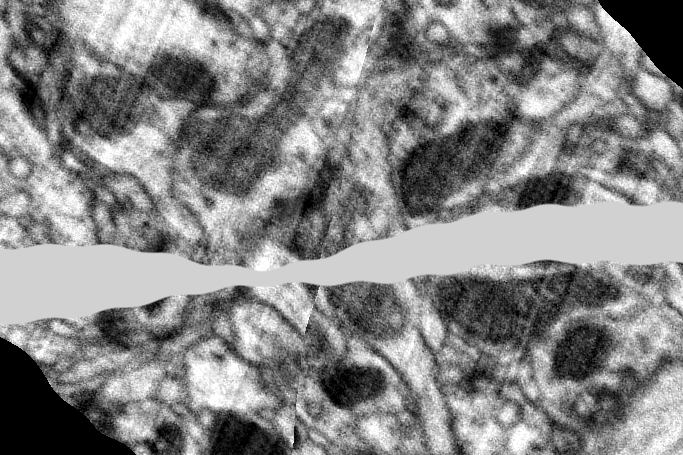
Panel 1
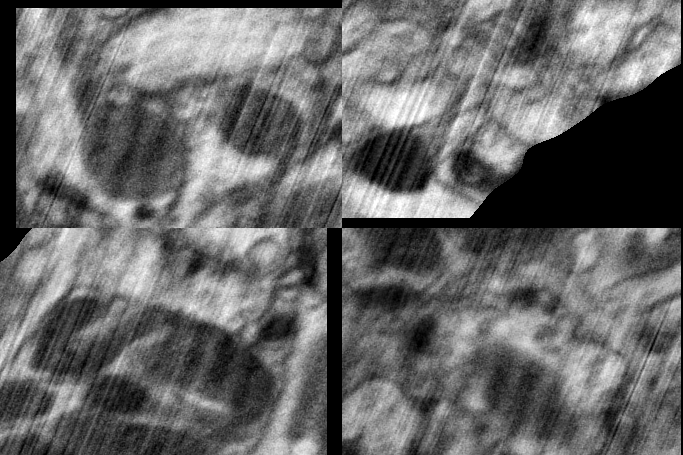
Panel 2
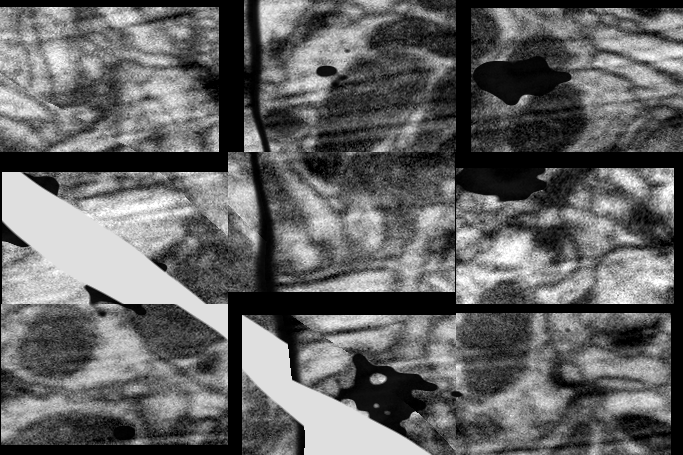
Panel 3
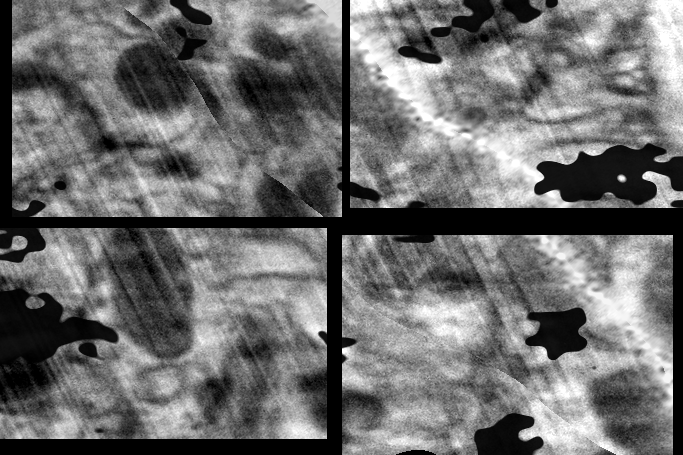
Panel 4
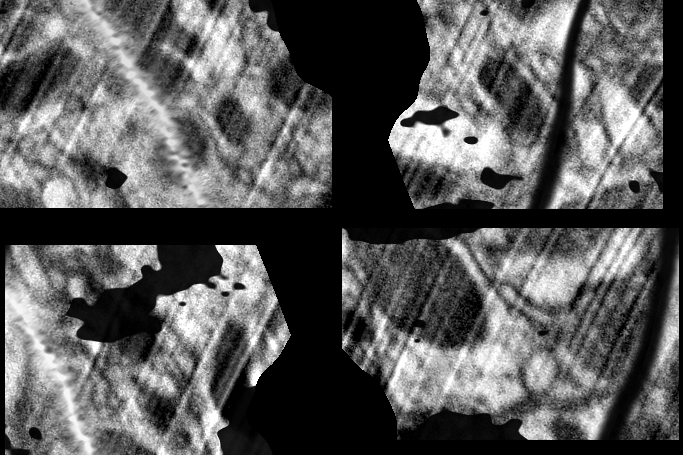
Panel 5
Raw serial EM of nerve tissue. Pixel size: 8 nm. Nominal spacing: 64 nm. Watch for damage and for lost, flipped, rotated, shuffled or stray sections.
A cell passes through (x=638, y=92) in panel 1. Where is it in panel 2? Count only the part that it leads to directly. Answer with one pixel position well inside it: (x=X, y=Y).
(x=28, y=270)

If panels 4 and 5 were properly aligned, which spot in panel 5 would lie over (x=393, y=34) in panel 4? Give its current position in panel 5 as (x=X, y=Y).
(x=174, y=422)

